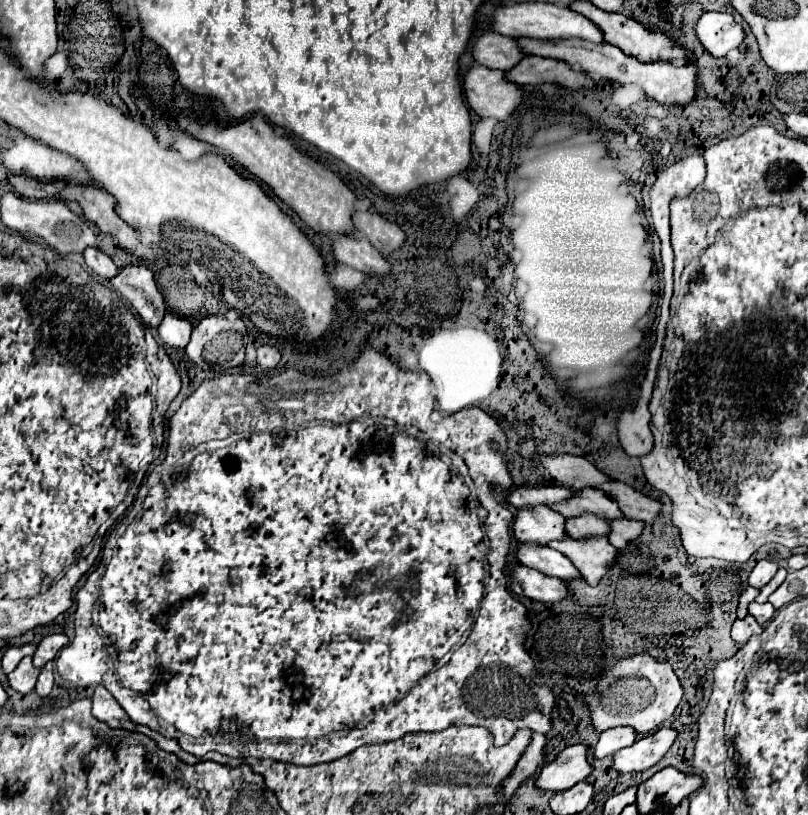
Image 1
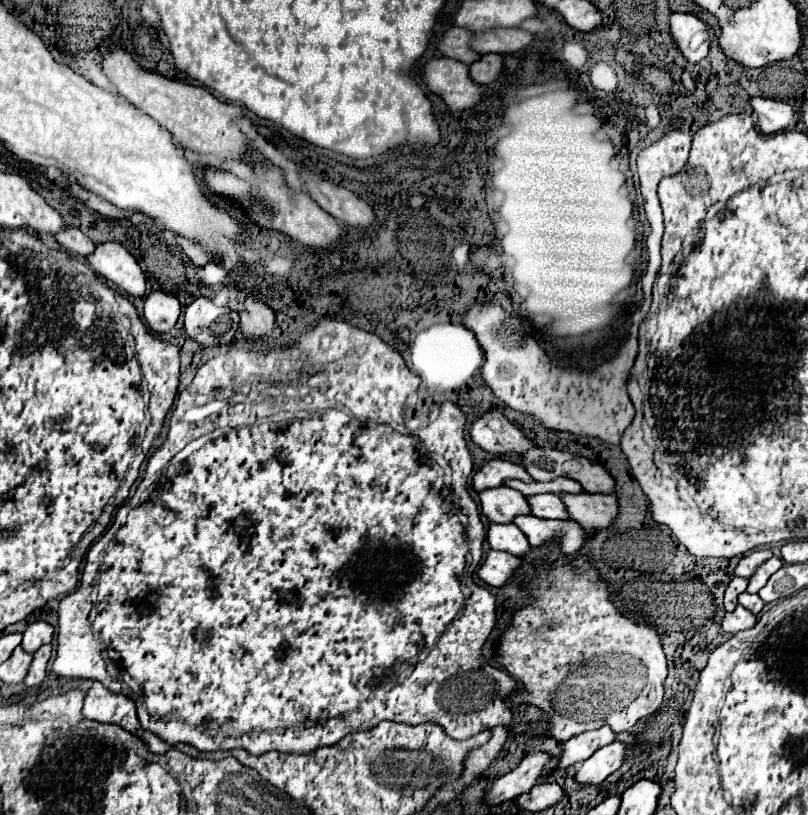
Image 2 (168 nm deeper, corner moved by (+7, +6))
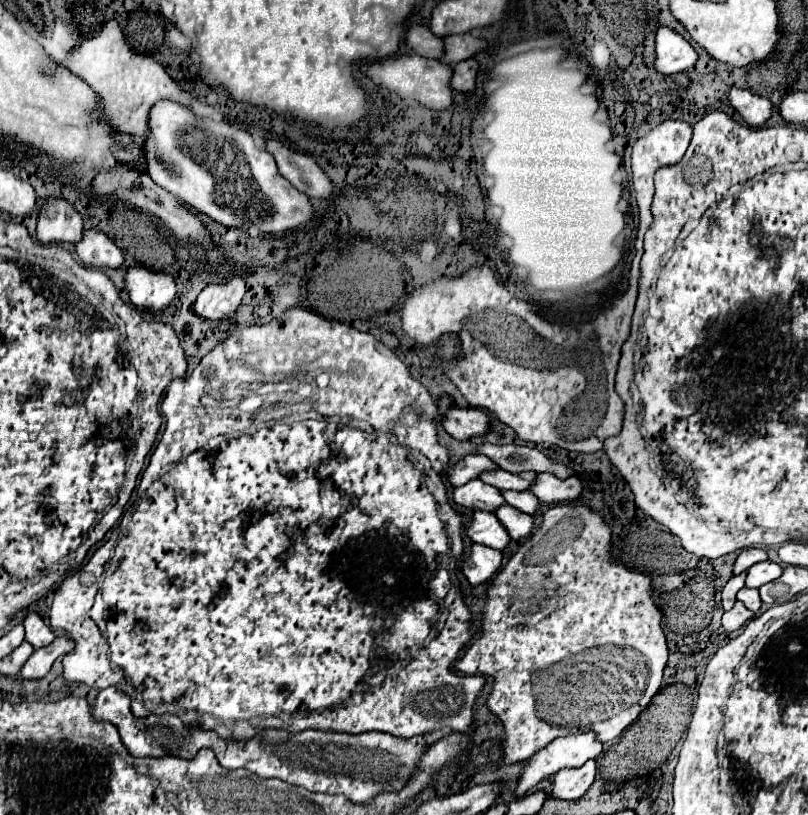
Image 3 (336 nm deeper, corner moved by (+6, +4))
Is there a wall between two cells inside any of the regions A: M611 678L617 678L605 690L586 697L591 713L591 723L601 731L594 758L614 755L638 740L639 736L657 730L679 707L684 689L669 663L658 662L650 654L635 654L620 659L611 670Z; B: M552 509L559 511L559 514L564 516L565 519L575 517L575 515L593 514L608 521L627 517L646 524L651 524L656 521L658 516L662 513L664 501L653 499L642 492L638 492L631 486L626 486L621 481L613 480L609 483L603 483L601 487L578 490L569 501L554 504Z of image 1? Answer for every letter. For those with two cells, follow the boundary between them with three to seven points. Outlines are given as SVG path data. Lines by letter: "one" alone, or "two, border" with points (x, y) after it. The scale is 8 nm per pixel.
A: two, border (601, 731), (615, 726), (630, 726), (639, 735)
B: two, border (599, 488), (616, 501), (618, 508), (624, 516)

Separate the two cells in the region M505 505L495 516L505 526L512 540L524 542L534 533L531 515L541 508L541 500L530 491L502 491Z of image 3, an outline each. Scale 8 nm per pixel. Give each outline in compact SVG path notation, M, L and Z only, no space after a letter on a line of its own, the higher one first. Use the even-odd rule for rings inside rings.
M502 491L506 504L522 510L525 514L534 515L541 508L541 500L530 491Z
M506 504L496 510L495 516L505 526L512 540L524 542L534 533L534 521L530 514Z

